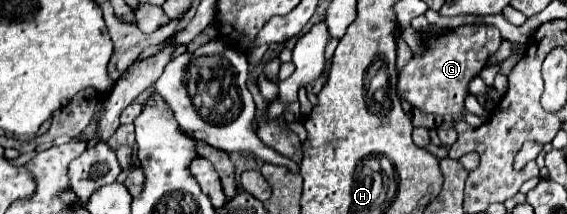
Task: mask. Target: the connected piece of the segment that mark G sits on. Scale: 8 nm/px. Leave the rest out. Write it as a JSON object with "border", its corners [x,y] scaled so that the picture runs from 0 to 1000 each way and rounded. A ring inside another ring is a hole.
{"border":[[[817,112],[778,159],[753,168],[743,150],[746,243],[728,262],[704,336],[700,430],[707,467],[718,467],[743,523],[771,542],[810,542],[817,533],[820,449],[827,383],[852,327],[862,262],[877,243],[884,206],[884,159],[873,121],[859,112]]]}

